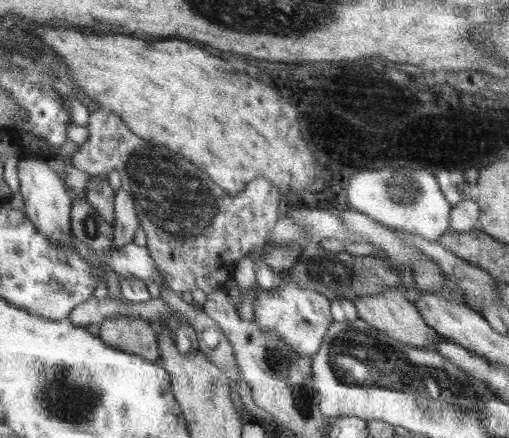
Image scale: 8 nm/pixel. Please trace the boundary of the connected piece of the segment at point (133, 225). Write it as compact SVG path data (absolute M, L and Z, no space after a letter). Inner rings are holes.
M121 188L115 190L114 196L114 216L113 229L114 240L110 249L117 249L134 238L134 232L140 229L137 210L132 202L132 198Z

